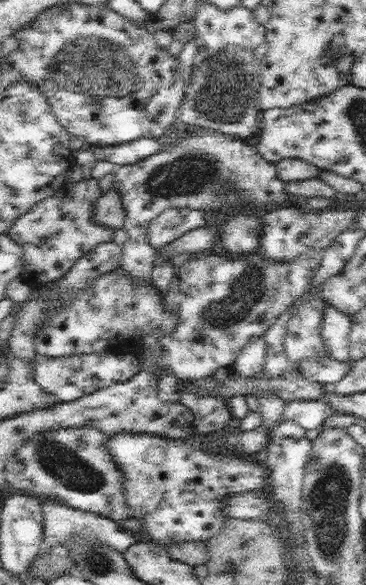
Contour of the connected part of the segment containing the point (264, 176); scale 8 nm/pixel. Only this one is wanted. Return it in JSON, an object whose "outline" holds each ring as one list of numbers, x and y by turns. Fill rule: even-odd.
{"outline":[[208,128,190,134,182,143,167,148,137,164,117,169,113,187,121,191,129,216,125,228,130,239,123,247,123,267,134,279,136,286,152,285,158,249,150,241,151,226,164,212,191,207,212,209,224,207,237,199,258,205,286,203,286,182,280,179,276,163,269,160,257,146,246,139,231,139,219,131],[235,193,235,197,232,197]]}

